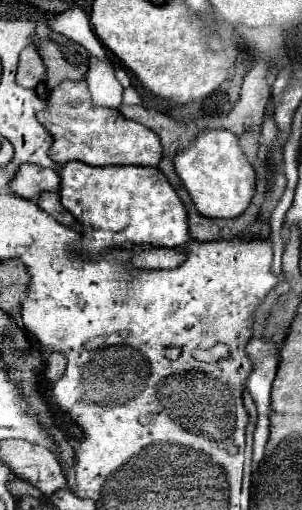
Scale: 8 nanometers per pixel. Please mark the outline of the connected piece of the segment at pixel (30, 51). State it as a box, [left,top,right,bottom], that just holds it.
[16,44,44,88]

